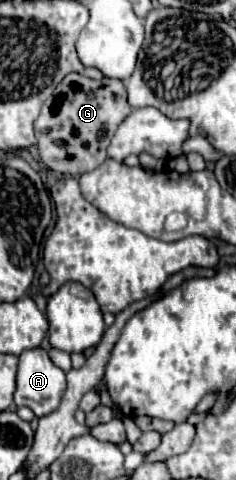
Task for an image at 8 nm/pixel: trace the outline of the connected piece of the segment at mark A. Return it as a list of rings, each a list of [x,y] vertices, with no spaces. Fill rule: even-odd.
[[[32,348],[20,354],[16,384],[16,406],[28,406],[40,418],[58,408],[66,390],[66,376],[52,364],[46,350]]]

